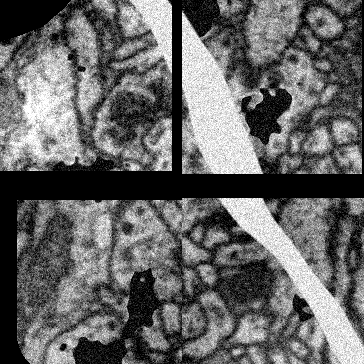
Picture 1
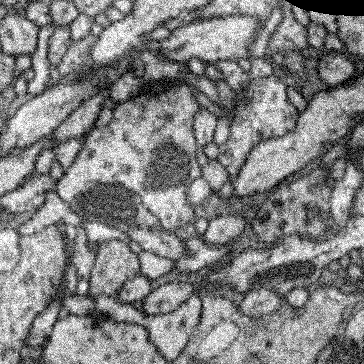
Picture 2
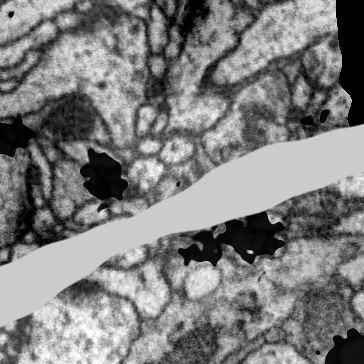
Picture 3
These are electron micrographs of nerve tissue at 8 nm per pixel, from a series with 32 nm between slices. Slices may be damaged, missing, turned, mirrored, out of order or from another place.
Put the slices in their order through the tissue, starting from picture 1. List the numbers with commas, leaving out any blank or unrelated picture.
1, 3, 2

